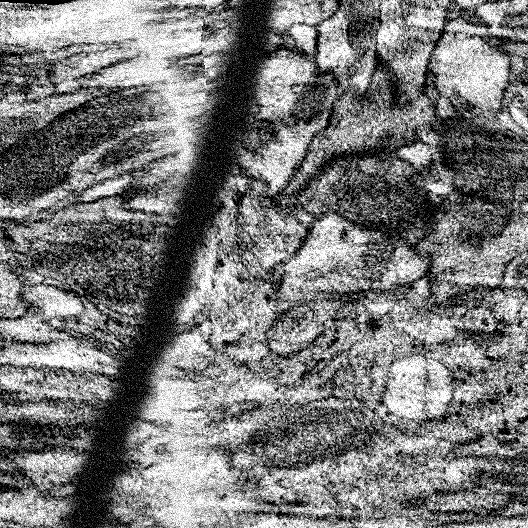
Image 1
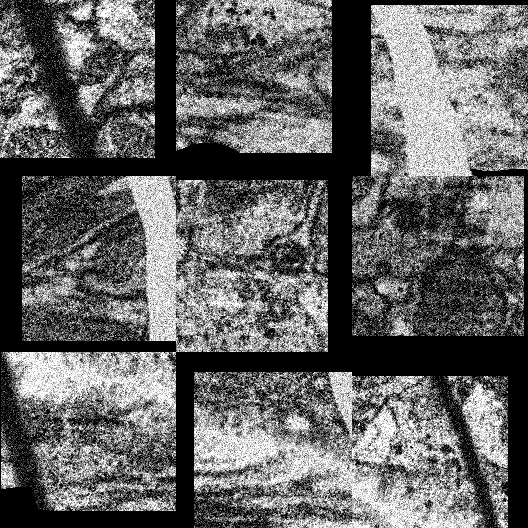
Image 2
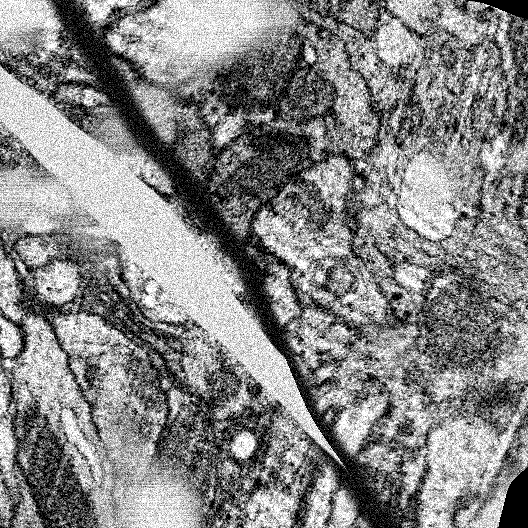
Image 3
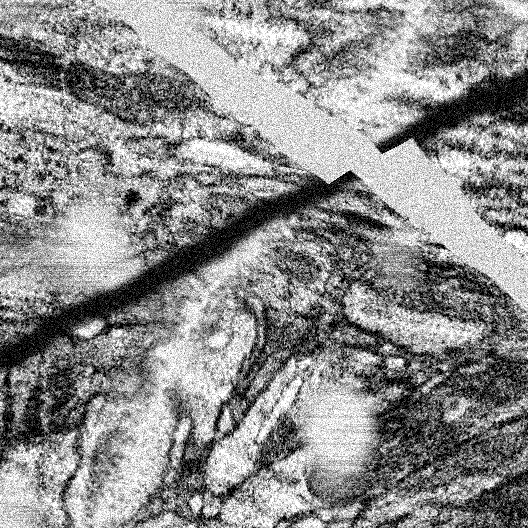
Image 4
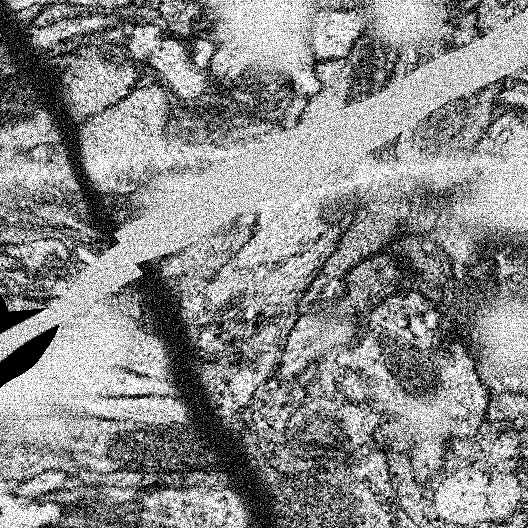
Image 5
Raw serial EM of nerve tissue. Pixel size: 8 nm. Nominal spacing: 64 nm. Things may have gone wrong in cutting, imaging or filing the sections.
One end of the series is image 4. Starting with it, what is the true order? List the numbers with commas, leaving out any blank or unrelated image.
4, 2, 1, 3, 5

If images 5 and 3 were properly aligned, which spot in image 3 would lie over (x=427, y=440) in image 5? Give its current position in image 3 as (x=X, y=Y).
(x=378, y=232)

